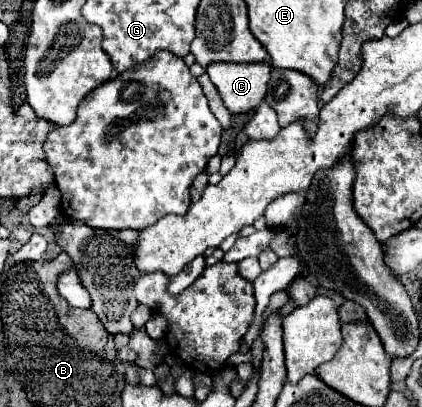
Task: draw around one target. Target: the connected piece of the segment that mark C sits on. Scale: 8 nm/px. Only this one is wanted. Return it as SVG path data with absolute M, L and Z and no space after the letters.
M217 62L207 68L229 112L255 112L265 100L269 82L269 64L229 64Z

